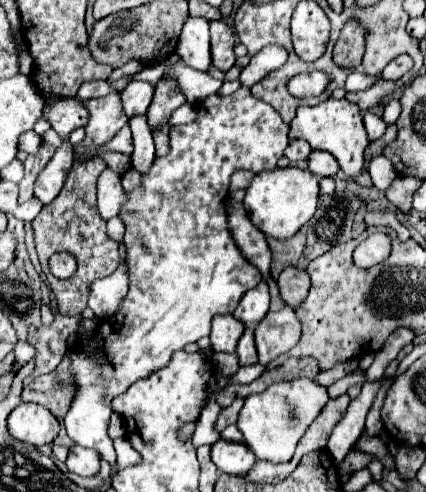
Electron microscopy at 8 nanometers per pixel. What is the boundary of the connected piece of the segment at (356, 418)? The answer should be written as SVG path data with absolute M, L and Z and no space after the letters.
M383 380L365 382L361 394L355 400L351 400L345 418L337 424L337 430L333 430L333 434L329 438L329 454L333 456L333 460L337 464L345 458L345 454L361 438L361 434L365 430L365 416L367 416L371 404L377 398L377 392L381 388L381 382Z

